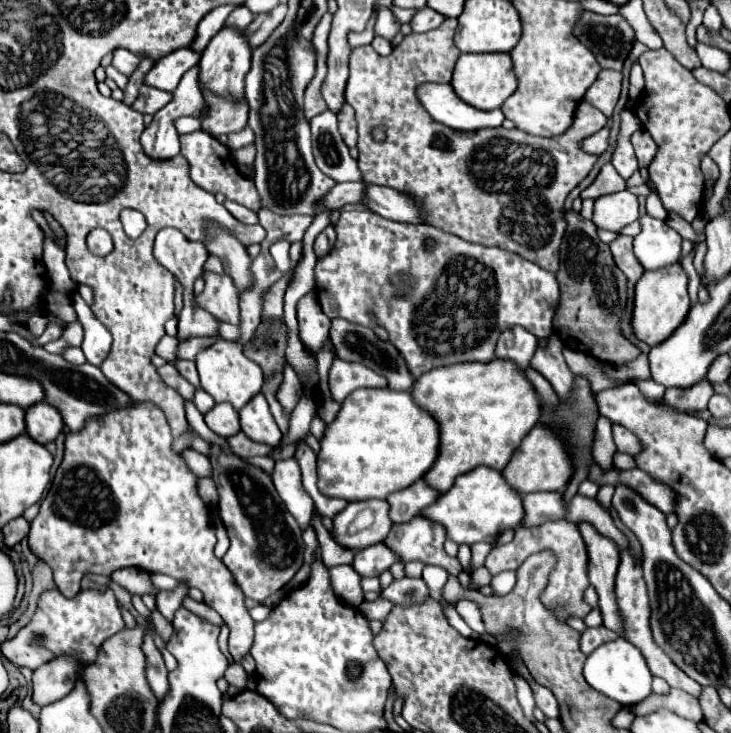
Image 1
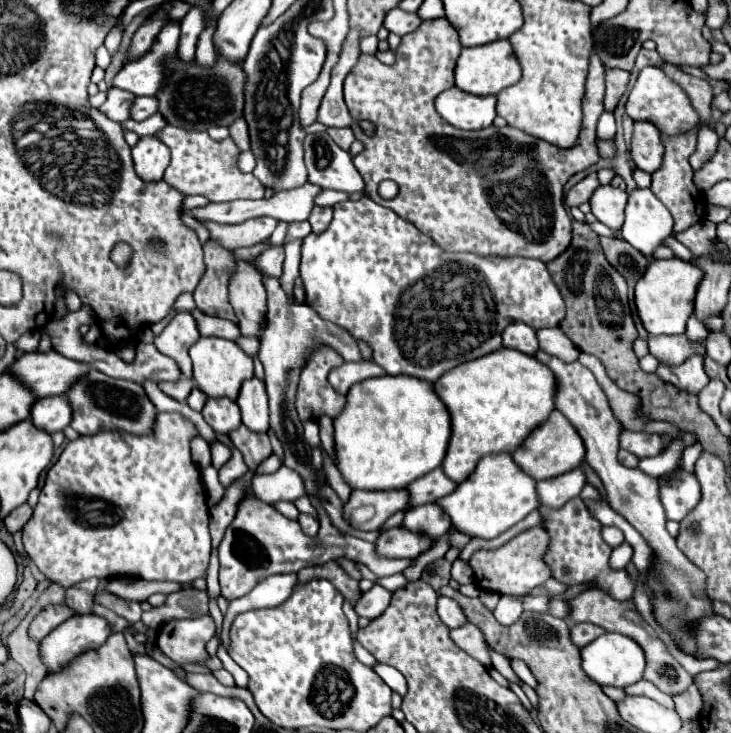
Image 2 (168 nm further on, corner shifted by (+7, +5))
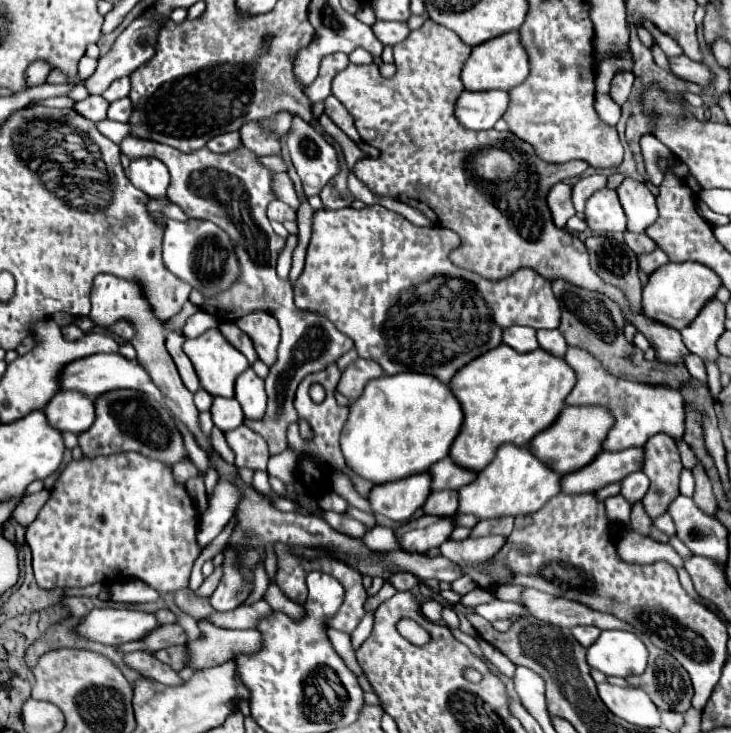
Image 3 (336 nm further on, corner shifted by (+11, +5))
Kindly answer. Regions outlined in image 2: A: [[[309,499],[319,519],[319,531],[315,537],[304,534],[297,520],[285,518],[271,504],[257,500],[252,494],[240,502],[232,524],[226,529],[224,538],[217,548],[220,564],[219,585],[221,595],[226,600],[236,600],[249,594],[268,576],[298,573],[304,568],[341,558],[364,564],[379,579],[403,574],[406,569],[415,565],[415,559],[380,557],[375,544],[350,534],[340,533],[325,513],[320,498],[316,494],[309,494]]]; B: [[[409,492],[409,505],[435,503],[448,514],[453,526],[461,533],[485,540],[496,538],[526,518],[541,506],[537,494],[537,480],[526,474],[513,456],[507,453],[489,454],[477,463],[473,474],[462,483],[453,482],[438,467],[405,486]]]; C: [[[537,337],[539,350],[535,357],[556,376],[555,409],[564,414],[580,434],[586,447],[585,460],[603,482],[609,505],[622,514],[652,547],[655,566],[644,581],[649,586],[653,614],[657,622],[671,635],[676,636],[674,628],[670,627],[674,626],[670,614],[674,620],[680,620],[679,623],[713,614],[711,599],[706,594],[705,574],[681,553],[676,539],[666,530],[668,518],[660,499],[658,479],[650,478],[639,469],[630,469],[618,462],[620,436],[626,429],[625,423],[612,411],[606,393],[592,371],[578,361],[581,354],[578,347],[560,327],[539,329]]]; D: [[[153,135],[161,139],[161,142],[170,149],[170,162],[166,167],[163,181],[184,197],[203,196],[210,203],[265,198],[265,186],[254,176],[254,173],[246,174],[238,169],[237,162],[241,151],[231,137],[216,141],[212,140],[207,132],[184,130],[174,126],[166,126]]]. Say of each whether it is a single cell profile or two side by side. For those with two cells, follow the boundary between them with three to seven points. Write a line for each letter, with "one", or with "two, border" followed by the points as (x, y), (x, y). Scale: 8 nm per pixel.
A: one
B: two, border (459, 483), (447, 494), (435, 503)
C: two, border (539, 350), (542, 349), (552, 355), (556, 355), (566, 362), (577, 361)
D: one

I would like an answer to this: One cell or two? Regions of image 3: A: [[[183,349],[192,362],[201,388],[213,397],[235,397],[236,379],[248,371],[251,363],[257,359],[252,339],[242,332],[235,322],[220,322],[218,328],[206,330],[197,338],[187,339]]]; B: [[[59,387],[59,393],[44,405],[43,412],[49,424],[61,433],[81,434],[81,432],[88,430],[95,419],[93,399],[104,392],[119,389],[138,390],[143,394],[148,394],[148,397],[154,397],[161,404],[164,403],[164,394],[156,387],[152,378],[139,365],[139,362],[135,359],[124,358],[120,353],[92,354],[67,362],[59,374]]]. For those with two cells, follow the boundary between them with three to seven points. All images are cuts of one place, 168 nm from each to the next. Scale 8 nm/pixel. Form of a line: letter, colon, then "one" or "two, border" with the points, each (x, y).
A: two, border (218, 328), (234, 346), (250, 363)
B: two, border (60, 391), (63, 389), (78, 390), (92, 399)

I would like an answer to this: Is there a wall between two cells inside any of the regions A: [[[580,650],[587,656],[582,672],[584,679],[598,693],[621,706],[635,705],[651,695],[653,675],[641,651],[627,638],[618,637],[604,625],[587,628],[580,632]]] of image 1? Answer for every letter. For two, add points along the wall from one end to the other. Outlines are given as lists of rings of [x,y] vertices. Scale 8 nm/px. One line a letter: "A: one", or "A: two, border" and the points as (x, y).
A: two, border (618, 637), (604, 642), (587, 656)

